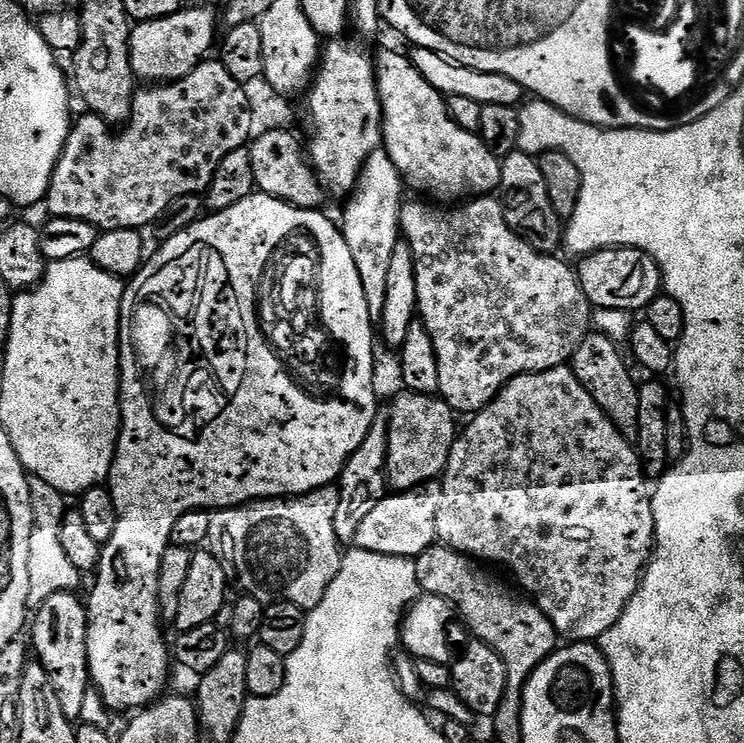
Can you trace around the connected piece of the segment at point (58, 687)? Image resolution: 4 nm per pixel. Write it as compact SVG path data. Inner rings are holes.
M75 591L69 592L60 592L56 594L51 594L44 602L42 602L40 608L35 609L34 615L36 616L33 618L31 617L30 620L30 632L32 628L32 644L31 647L34 649L36 647L36 652L38 655L38 663L48 671L48 681L52 684L52 693L56 695L58 698L58 706L62 708L62 714L66 714L66 718L73 722L79 721L81 717L80 715L84 712L84 703L88 700L88 692L90 693L90 677L88 675L88 609L86 607L85 601L83 599L80 600L78 598L79 595Z

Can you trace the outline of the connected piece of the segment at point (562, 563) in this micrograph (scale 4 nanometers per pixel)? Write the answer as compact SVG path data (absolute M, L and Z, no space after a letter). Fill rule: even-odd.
M571 367L555 368L545 372L527 372L525 376L514 378L492 399L487 406L471 417L468 425L463 425L457 435L454 446L450 450L448 464L444 468L442 483L442 502L438 506L436 519L436 539L446 548L475 558L485 565L501 564L516 575L516 580L529 592L531 603L546 614L546 618L556 627L561 637L569 636L572 642L599 641L610 626L622 618L630 598L640 588L640 581L656 543L656 523L652 509L652 492L644 469L640 467L640 454L636 451L633 441L627 440L610 422L610 418L586 394L582 382L573 374Z

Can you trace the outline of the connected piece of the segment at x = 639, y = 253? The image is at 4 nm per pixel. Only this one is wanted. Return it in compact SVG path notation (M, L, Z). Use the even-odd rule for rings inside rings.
M599 248L583 257L579 264L575 269L576 278L593 309L609 308L636 314L647 308L655 296L661 295L660 268L650 254L637 248Z

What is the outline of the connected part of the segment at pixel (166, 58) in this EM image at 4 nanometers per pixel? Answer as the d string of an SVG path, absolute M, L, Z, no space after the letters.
M184 6L166 18L139 21L133 27L128 43L133 77L140 82L158 85L169 84L171 80L180 80L186 74L190 74L207 57L204 55L211 48L213 51L217 43L216 20L218 24L217 13L215 16L208 8Z

